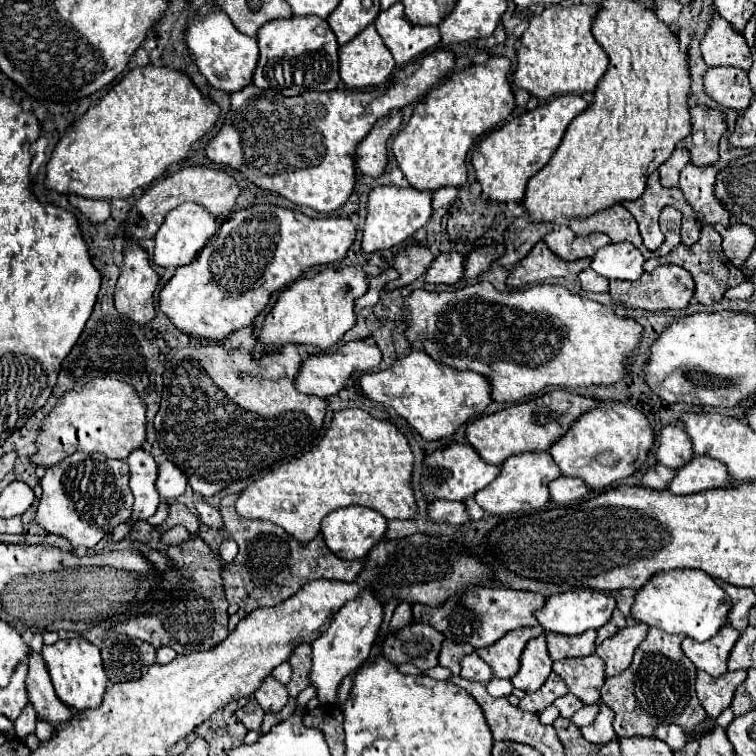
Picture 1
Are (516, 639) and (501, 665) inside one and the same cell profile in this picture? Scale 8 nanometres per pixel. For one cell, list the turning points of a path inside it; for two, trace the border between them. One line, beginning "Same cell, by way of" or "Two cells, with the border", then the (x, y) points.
Same cell, by way of (498, 664)

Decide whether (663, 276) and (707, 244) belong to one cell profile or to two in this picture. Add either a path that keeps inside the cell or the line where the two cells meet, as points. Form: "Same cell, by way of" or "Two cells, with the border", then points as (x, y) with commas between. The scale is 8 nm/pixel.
Two cells, with the border (644, 272), (653, 272), (653, 270), (656, 270), (663, 264), (682, 266), (693, 277), (695, 300)

